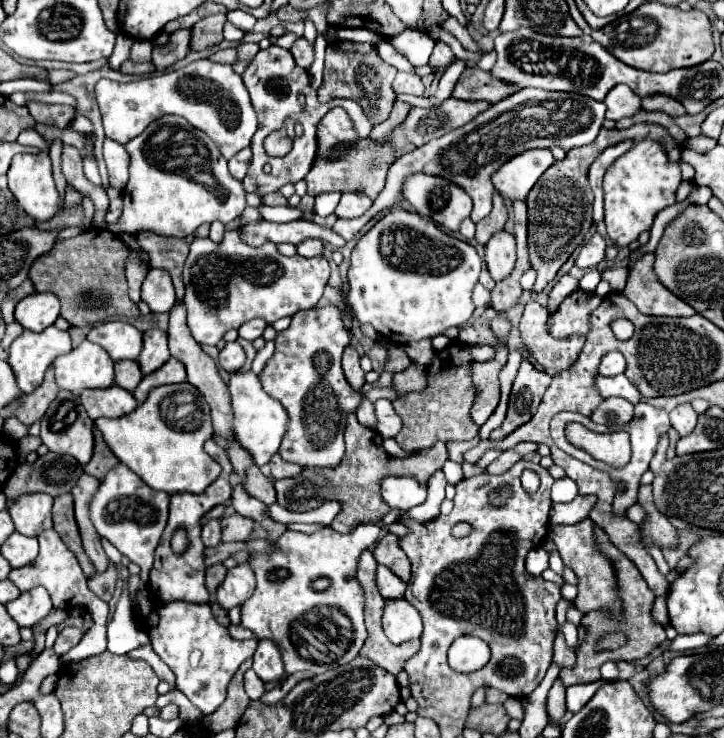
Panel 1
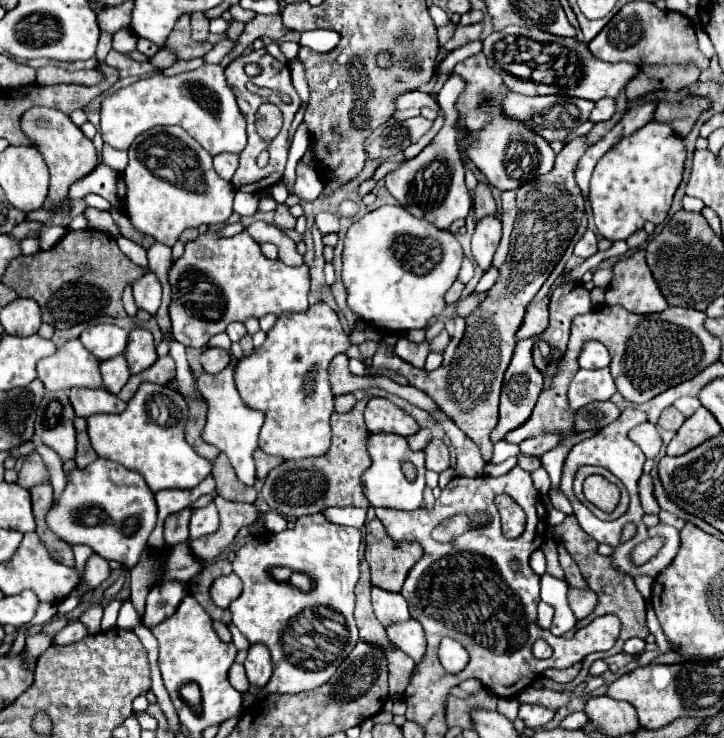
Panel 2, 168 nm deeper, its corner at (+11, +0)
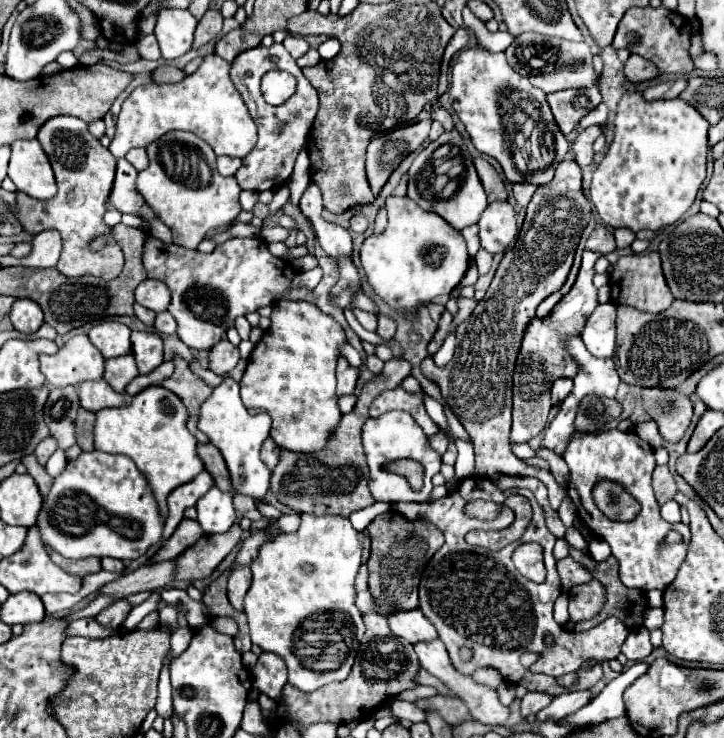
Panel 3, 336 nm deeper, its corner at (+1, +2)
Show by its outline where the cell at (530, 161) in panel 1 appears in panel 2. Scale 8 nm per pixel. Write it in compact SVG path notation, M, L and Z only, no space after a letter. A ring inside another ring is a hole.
M478 53L474 57L464 59L462 63L458 63L454 67L452 73L458 75L458 77L462 77L464 83L466 83L464 93L456 101L456 111L458 111L460 119L464 121L464 129L468 131L466 153L470 155L470 159L476 163L476 167L486 175L486 179L494 187L498 187L500 191L518 189L520 185L532 181L534 177L540 177L540 175L552 171L552 165L554 165L554 157L556 155L554 155L550 143L544 141L540 135L536 135L528 125L522 125L520 121L504 116L504 111L500 107L500 99L508 93L508 89L506 89L502 77L488 65L484 53ZM488 101L496 101L496 105L492 105L492 107L488 107L484 111L482 105L488 103ZM516 137L522 137L524 139L524 145L530 145L534 149L534 153L536 153L536 155L530 153L530 157L518 157L518 163L520 165L516 165L516 161L506 161L508 145Z

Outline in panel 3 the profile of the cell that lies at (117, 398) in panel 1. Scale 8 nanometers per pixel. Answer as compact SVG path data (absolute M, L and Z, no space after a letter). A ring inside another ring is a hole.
M104 379L80 383L78 395L80 395L80 405L92 413L106 407L124 407L132 403L132 397L128 393L116 393Z

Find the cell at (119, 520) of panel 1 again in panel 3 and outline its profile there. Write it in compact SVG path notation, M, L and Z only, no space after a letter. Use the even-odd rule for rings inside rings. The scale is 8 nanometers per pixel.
M104 451L82 453L78 459L68 461L62 475L54 479L54 485L42 505L38 523L42 541L68 559L84 557L114 557L114 559L138 559L154 543L160 541L164 529L164 517L160 515L158 501L146 475L126 455L110 455Z

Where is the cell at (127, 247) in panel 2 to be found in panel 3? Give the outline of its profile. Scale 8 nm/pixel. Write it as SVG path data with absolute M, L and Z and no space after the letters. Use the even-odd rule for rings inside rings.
M148 237L142 261L148 277L160 279L168 285L172 293L168 311L178 323L176 335L190 349L212 349L226 331L234 327L236 317L258 311L266 305L276 305L290 289L314 289L322 279L320 267L296 271L290 261L274 257L268 251L266 241L260 241L258 237L228 239L212 253L198 253Z

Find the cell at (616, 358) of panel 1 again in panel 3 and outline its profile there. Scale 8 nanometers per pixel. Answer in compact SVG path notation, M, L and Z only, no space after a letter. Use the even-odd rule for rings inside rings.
M612 301L598 305L590 315L590 319L586 321L586 327L582 331L582 341L594 357L602 359L614 357L616 351L614 321L616 321L616 305Z

